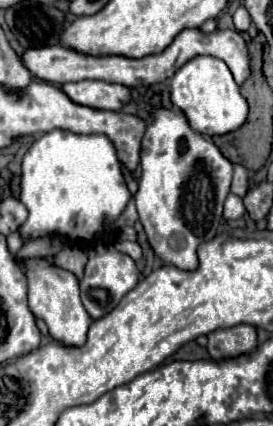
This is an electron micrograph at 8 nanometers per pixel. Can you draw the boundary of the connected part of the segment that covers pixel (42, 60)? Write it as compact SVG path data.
M185 29L173 39L173 43L165 51L155 53L155 55L147 55L141 59L131 59L131 57L123 57L123 55L95 57L95 55L85 55L75 49L67 49L63 45L57 45L57 47L27 49L23 55L23 63L35 77L39 77L41 81L47 81L47 83L63 85L69 81L99 79L105 83L121 83L127 87L141 87L141 85L153 85L153 83L163 83L163 81L171 79L173 73L181 65L185 65L189 59L193 59L195 55L213 55L213 57L225 61L225 65L233 73L233 79L237 85L241 85L251 75L247 45L245 45L241 33L237 33L235 29L223 29L223 31L213 31L213 33L203 33L199 29Z

